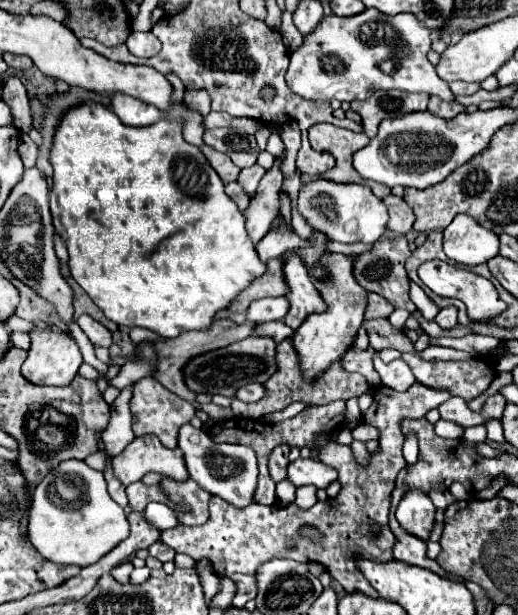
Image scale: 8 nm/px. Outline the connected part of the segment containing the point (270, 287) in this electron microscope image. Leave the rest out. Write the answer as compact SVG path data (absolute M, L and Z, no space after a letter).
M281 257L277 259L269 259L267 263L267 273L259 279L255 279L251 283L249 289L245 289L235 303L229 307L229 311L239 311L245 313L249 303L261 297L279 297L279 295L287 295L289 287L285 287L285 275L281 271Z

